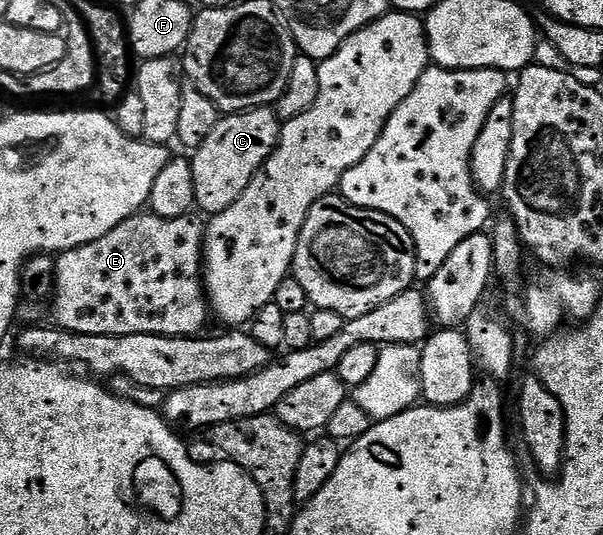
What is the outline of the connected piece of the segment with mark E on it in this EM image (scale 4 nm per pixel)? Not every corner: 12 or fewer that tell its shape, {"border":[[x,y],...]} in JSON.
{"border":[[127,218],[56,257],[52,323],[200,336],[206,225]]}

